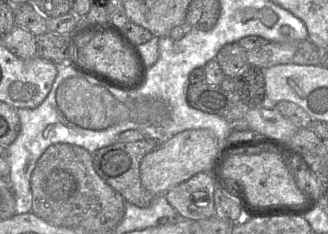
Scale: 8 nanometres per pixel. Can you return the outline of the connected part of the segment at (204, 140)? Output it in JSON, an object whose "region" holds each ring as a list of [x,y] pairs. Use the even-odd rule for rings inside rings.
{"region":[[[190,129],[176,134],[142,159],[140,174],[143,186],[154,196],[160,196],[195,174],[206,172],[217,152],[218,143],[216,136],[207,129]]]}

